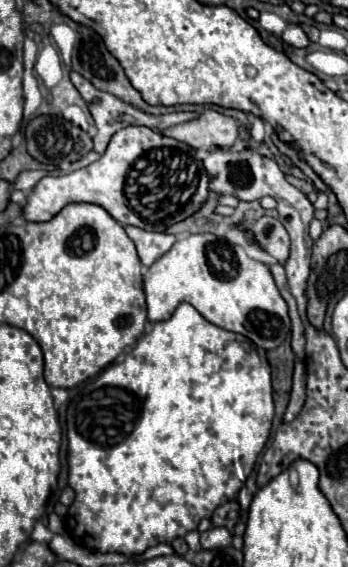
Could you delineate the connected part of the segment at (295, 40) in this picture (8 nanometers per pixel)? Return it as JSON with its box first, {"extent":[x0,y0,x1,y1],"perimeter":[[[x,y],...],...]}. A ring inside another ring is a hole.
{"extent":[282,25,310,49],"perimeter":[[[288,25],[288,29],[282,33],[282,39],[292,45],[292,47],[300,47],[300,49],[306,49],[310,45],[310,39],[306,37],[306,33],[300,29],[300,25]]]}

